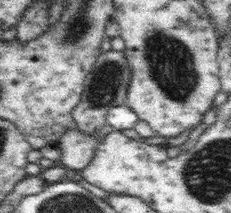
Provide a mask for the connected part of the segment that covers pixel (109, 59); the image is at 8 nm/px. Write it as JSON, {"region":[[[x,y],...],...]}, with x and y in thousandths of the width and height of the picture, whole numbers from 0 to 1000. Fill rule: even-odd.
{"region":[[[476,235],[437,254],[403,310],[390,352],[364,371],[364,432],[355,432],[351,469],[312,516],[325,606],[355,624],[424,624],[463,582],[459,526],[481,502],[541,493],[554,390],[571,371],[571,333],[554,319],[545,263],[528,239]]]}

